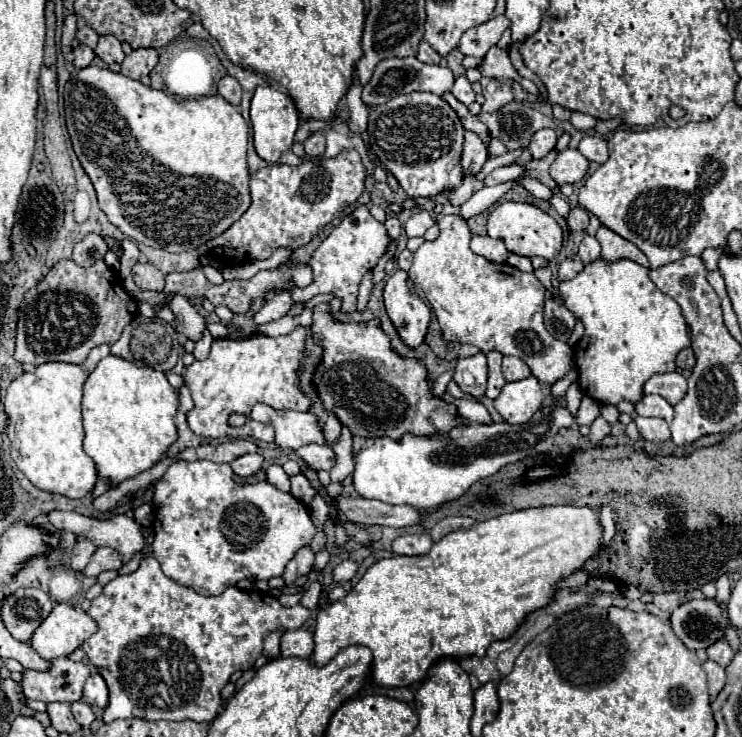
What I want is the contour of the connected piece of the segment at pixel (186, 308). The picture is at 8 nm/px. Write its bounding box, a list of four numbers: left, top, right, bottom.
[170,295,206,341]

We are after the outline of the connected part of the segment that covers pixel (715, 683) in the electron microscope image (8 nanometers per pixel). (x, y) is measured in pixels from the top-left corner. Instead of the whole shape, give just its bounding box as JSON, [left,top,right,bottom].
[704,661,726,699]

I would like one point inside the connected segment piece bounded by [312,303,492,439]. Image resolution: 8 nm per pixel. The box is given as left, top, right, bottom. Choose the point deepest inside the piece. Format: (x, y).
(374, 392)

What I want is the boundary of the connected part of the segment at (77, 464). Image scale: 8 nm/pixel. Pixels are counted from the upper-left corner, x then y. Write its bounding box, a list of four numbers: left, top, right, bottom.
[4,363,98,499]

